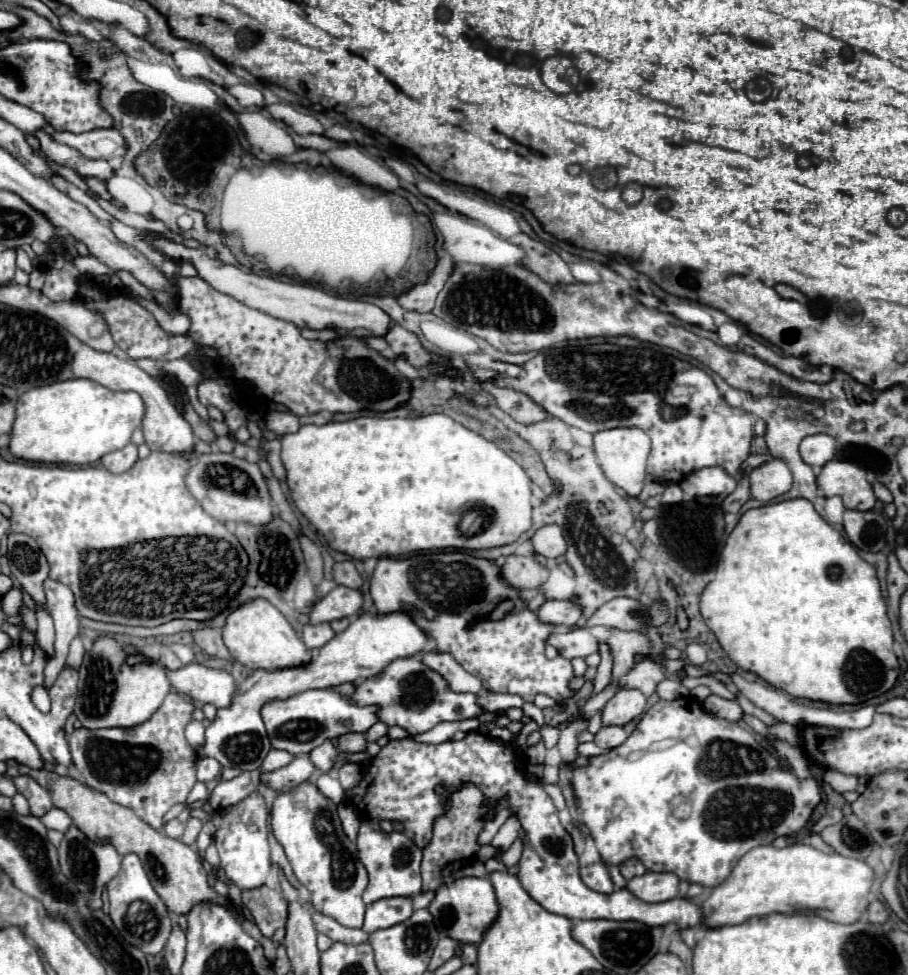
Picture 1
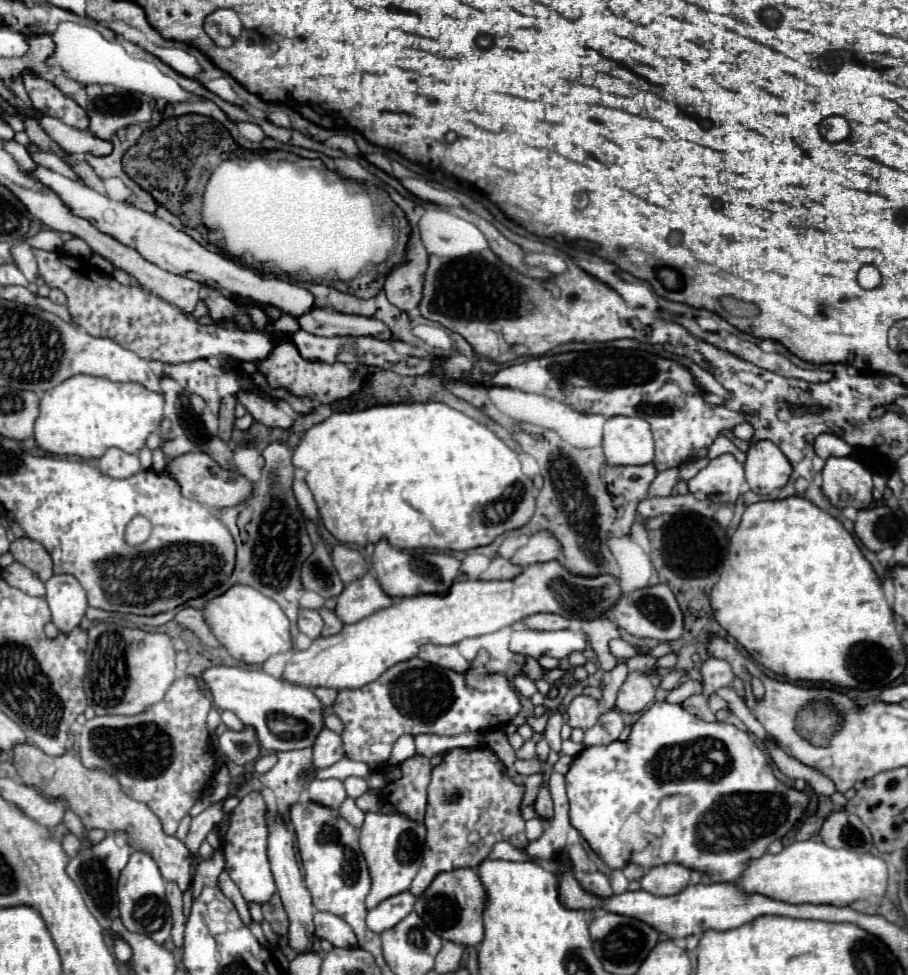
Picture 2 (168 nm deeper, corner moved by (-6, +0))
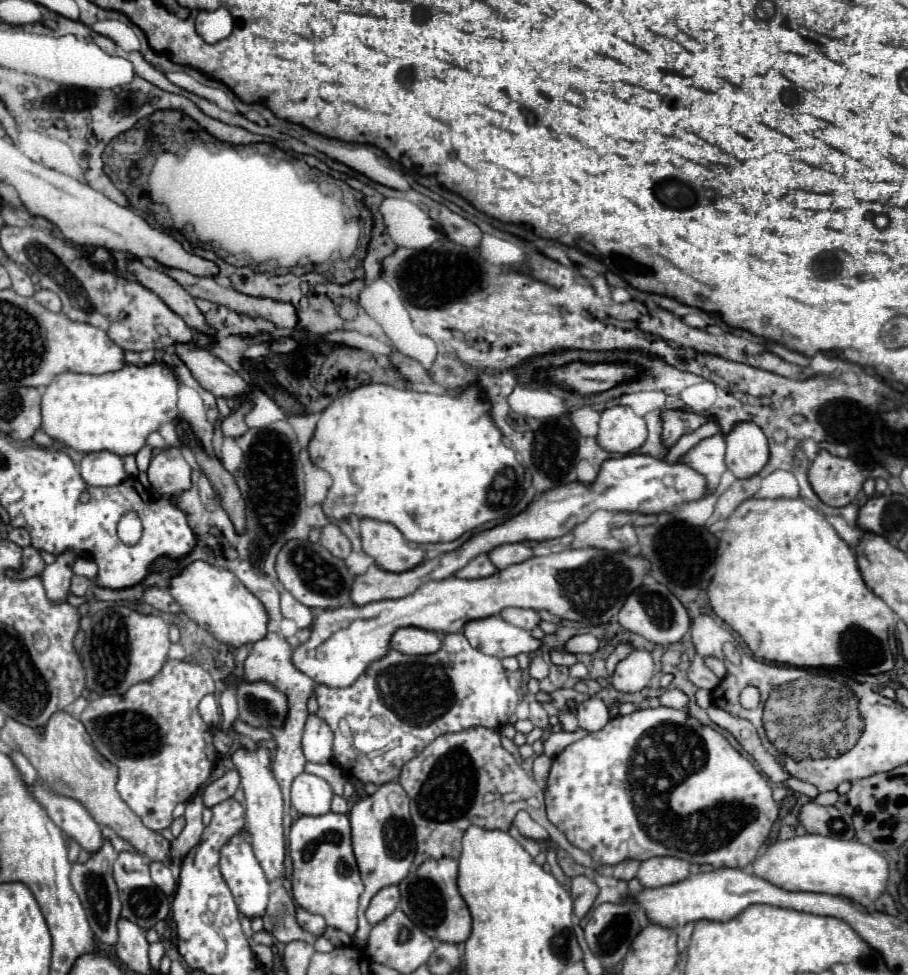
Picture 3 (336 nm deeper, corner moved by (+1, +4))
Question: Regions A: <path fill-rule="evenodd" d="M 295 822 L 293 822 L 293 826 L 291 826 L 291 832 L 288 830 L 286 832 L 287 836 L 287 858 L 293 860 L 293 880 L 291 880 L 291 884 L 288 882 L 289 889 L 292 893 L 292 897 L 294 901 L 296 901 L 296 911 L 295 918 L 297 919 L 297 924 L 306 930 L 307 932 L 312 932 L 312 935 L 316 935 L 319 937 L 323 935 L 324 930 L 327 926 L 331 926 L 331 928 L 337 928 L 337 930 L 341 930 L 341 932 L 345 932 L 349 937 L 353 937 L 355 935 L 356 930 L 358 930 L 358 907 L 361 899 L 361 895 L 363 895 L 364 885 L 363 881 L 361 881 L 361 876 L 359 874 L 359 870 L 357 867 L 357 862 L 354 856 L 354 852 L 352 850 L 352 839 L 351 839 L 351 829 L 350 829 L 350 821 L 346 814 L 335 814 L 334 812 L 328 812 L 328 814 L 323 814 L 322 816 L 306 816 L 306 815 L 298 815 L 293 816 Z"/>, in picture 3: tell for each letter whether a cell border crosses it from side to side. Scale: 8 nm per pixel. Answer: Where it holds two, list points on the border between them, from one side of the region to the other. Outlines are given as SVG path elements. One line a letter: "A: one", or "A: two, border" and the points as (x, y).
A: two, border (297, 906), (311, 913), (318, 914), (325, 921), (326, 926)

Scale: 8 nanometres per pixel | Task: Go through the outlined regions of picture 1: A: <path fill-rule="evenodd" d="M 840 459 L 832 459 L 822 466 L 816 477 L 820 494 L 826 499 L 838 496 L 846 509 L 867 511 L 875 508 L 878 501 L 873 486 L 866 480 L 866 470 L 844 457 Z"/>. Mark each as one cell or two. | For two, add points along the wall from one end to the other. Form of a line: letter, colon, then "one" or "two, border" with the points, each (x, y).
A: one

